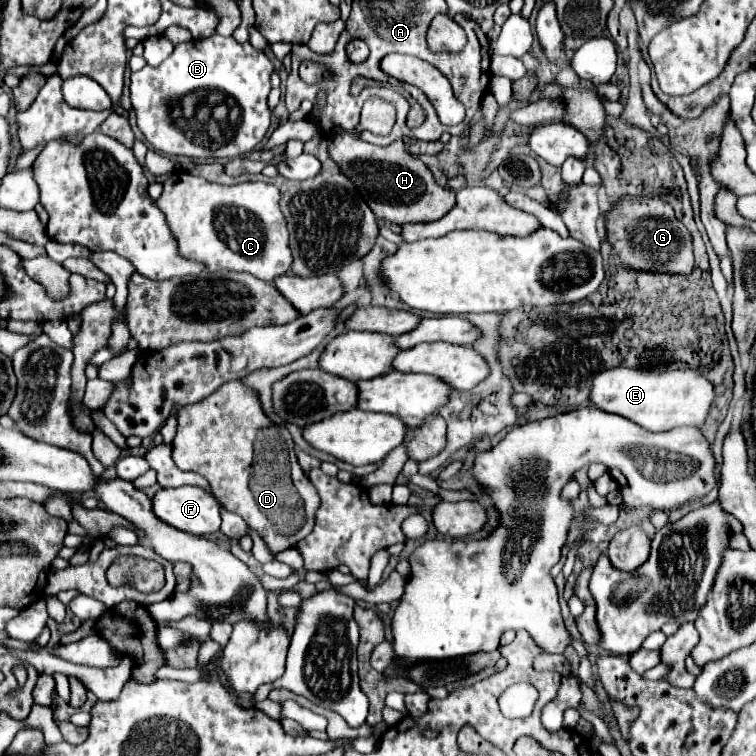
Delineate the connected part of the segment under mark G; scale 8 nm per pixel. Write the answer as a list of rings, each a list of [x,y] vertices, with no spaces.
[[[624,199],[624,203],[616,203],[612,211],[602,215],[606,227],[606,239],[610,241],[614,253],[620,257],[622,267],[636,267],[636,271],[650,273],[670,273],[670,275],[690,275],[694,269],[694,251],[692,251],[692,235],[676,219],[672,205],[662,199]]]

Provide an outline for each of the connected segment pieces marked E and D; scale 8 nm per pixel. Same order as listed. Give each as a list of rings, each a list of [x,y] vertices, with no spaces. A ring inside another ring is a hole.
[[[604,369],[592,381],[590,403],[608,413],[622,415],[646,431],[668,431],[672,427],[690,425],[698,427],[712,405],[714,391],[712,383],[698,375],[694,369],[674,369],[674,371],[636,371],[636,369]]]
[[[228,381],[202,403],[180,409],[172,461],[178,469],[194,471],[208,479],[216,499],[256,529],[272,553],[278,553],[310,535],[320,499],[296,461],[290,433],[270,423],[256,397],[242,381]],[[258,437],[260,459],[256,459]]]

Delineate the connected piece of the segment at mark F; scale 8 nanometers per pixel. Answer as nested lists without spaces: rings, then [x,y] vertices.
[[[184,485],[156,491],[152,511],[160,521],[192,535],[210,535],[220,529],[220,503],[198,487]]]

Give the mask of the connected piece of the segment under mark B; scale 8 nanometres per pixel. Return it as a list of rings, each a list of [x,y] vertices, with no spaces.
[[[214,35],[180,43],[158,67],[146,65],[142,71],[130,75],[130,97],[138,117],[138,129],[144,133],[146,141],[164,155],[186,155],[196,159],[230,159],[244,155],[264,139],[270,125],[266,101],[272,73],[274,65],[262,51],[256,51],[250,43],[240,45],[234,37]]]

